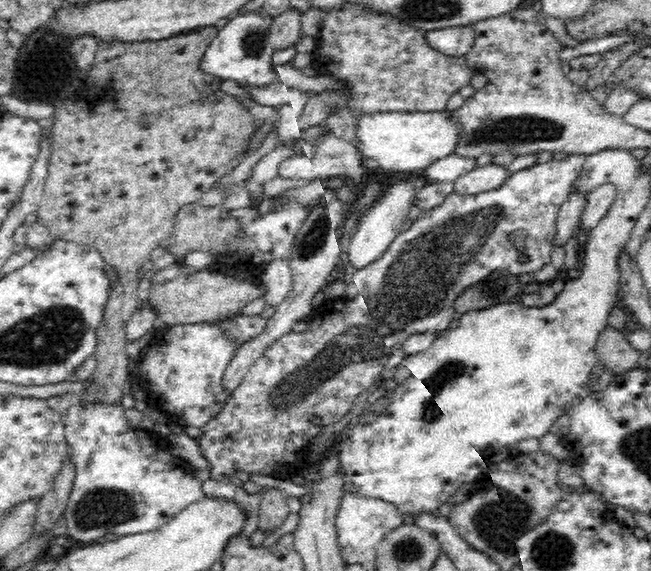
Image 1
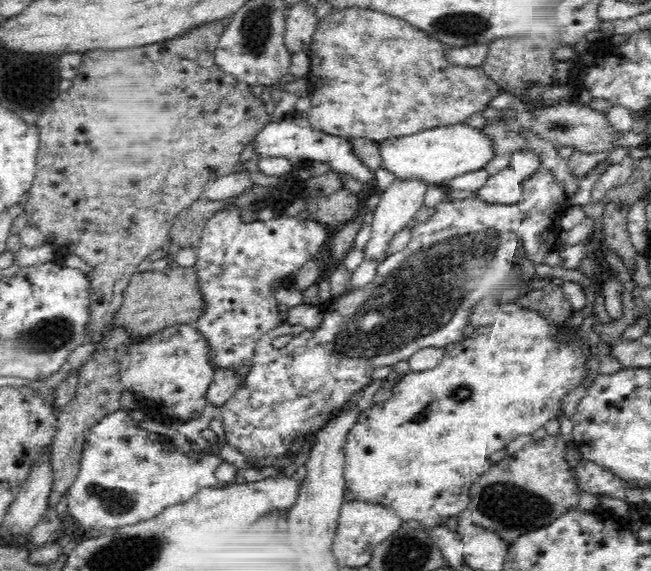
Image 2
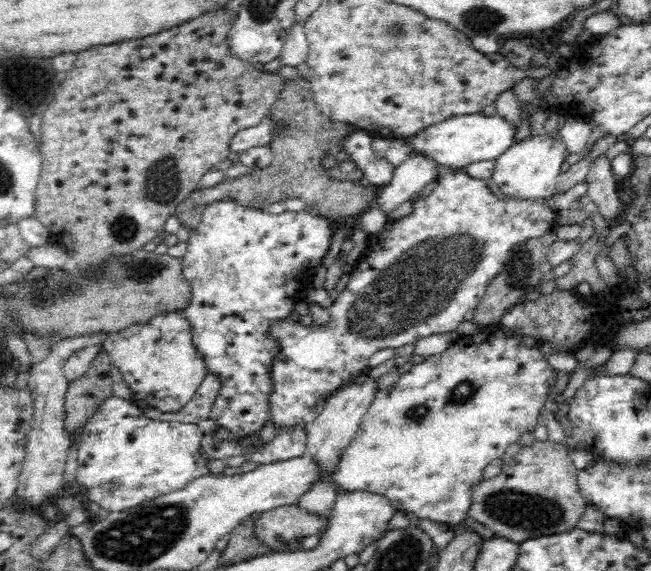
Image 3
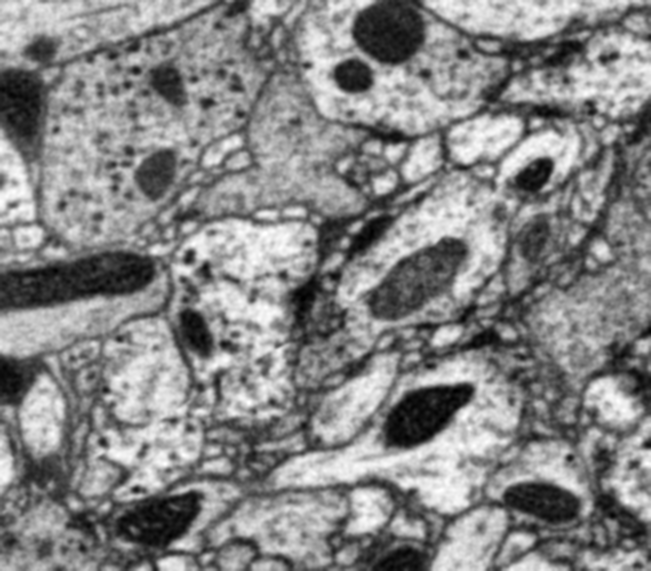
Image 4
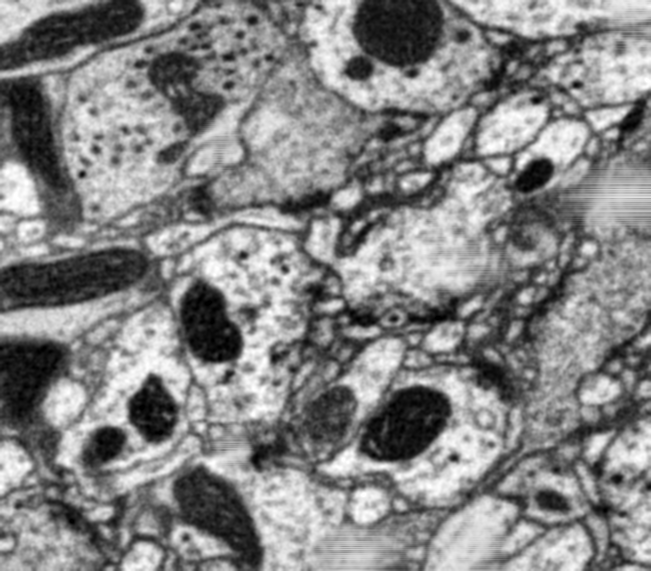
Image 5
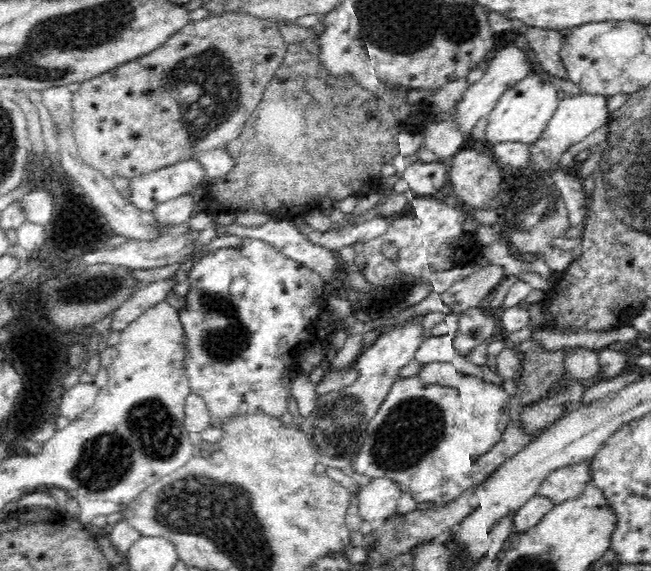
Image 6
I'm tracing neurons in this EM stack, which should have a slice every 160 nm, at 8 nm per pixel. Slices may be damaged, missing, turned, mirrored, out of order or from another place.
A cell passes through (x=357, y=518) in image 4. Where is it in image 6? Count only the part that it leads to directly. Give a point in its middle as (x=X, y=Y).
(x=378, y=501)

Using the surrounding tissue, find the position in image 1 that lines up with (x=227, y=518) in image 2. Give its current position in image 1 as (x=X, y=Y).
(x=231, y=518)

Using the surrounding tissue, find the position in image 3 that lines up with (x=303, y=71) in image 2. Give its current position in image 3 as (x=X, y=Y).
(x=303, y=62)

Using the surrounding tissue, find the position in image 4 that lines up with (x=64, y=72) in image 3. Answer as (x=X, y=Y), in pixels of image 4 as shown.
(x=57, y=76)

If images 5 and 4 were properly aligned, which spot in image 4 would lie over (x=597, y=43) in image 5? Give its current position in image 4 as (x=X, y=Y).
(x=590, y=47)

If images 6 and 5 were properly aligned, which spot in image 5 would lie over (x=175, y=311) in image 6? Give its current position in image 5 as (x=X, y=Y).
(x=173, y=302)

